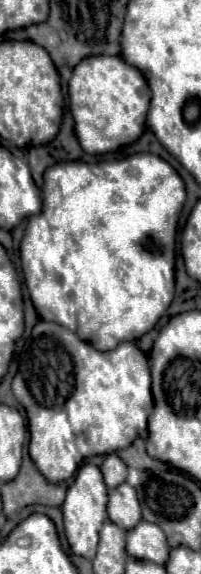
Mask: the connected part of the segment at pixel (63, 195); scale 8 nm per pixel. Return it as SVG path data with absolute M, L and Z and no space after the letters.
M133 154L113 162L61 162L45 172L43 210L29 218L21 240L23 278L43 320L73 330L97 350L113 350L119 342L139 340L165 314L173 300L175 234L185 202L181 176L155 154Z

